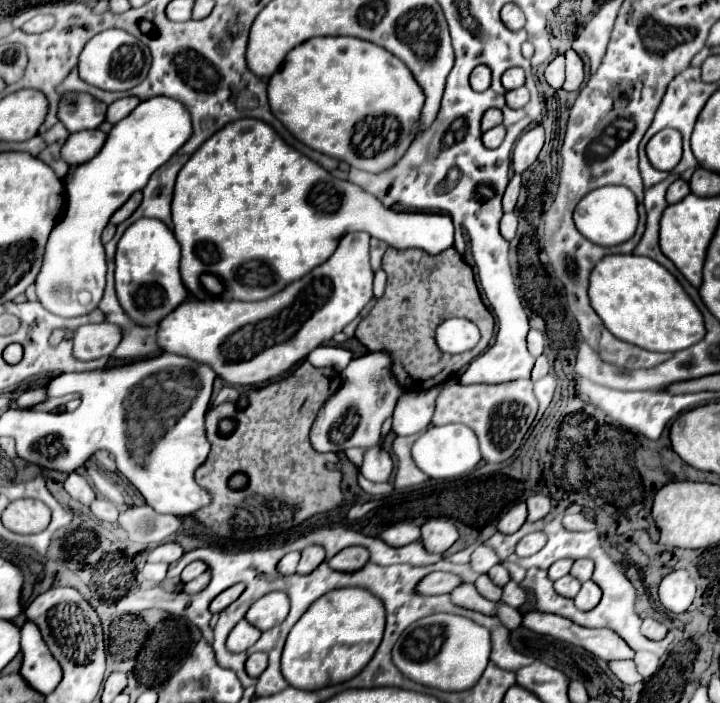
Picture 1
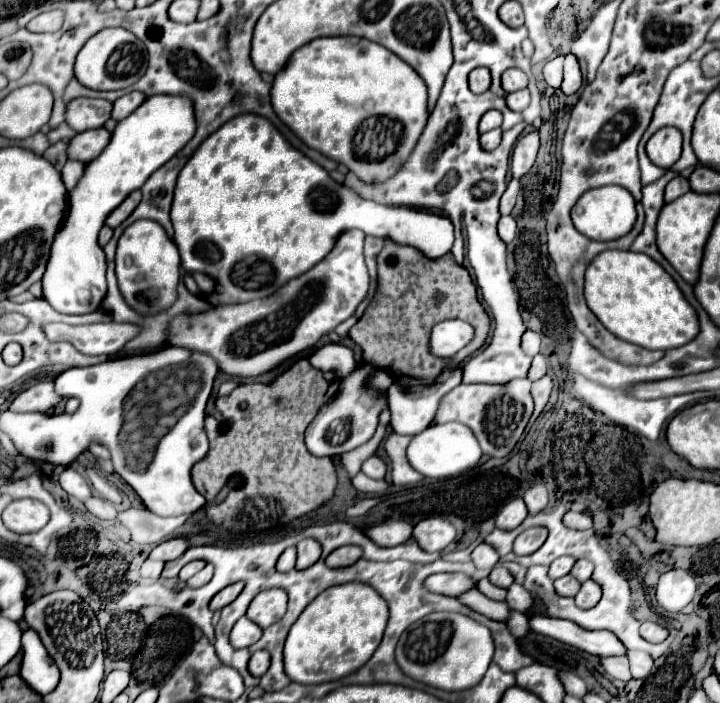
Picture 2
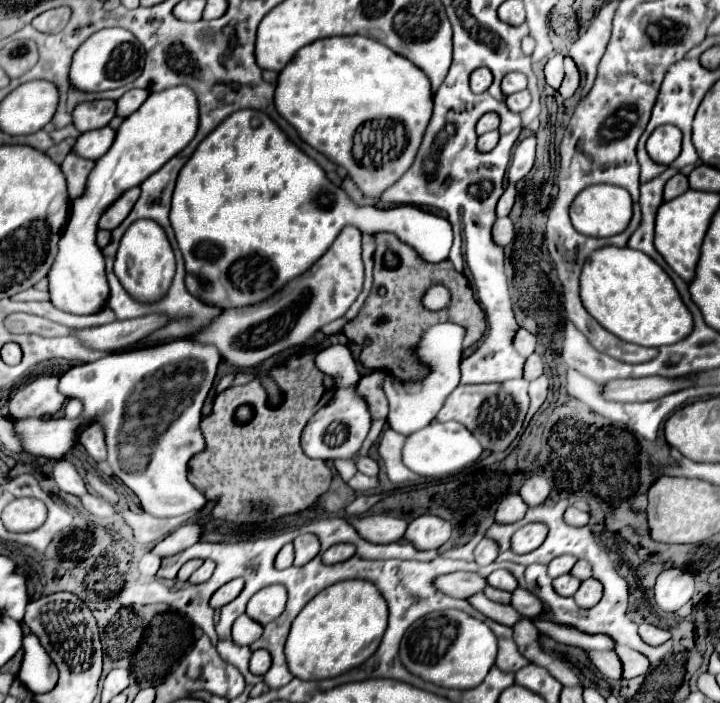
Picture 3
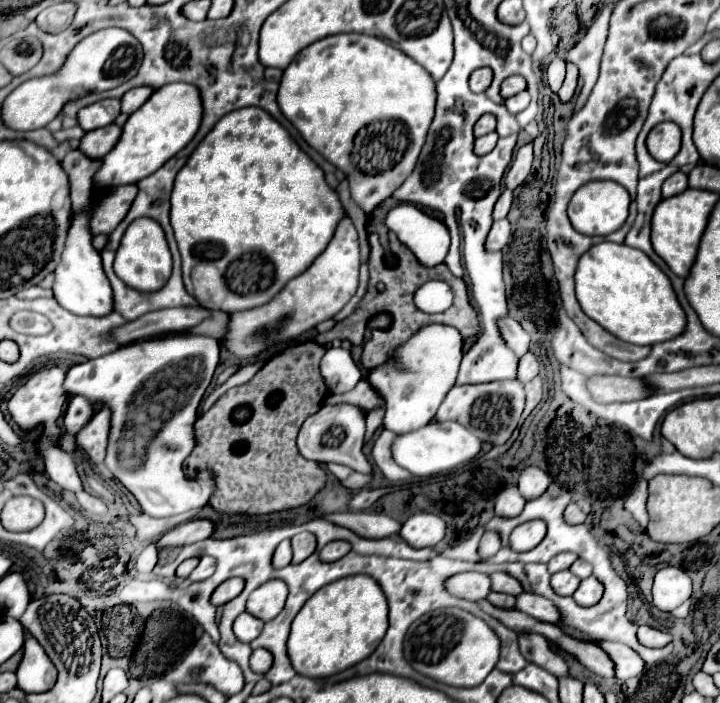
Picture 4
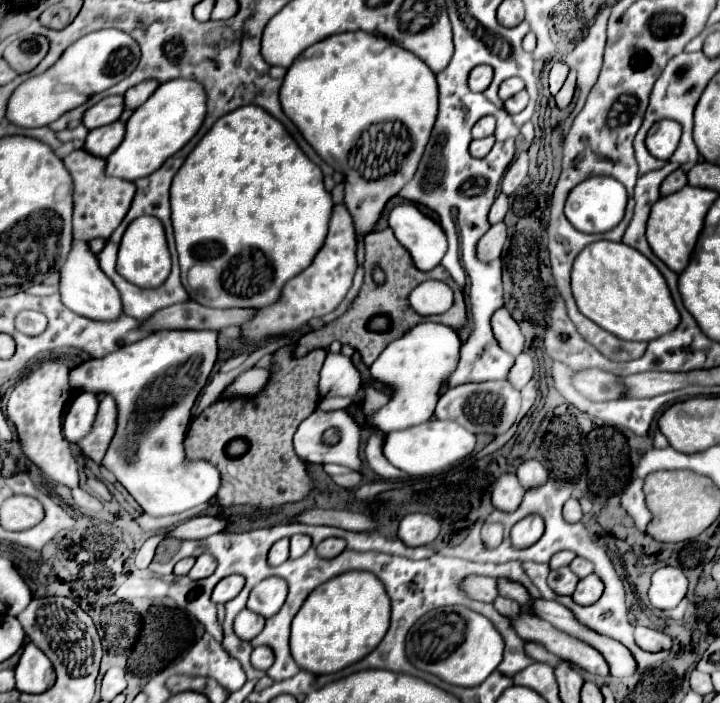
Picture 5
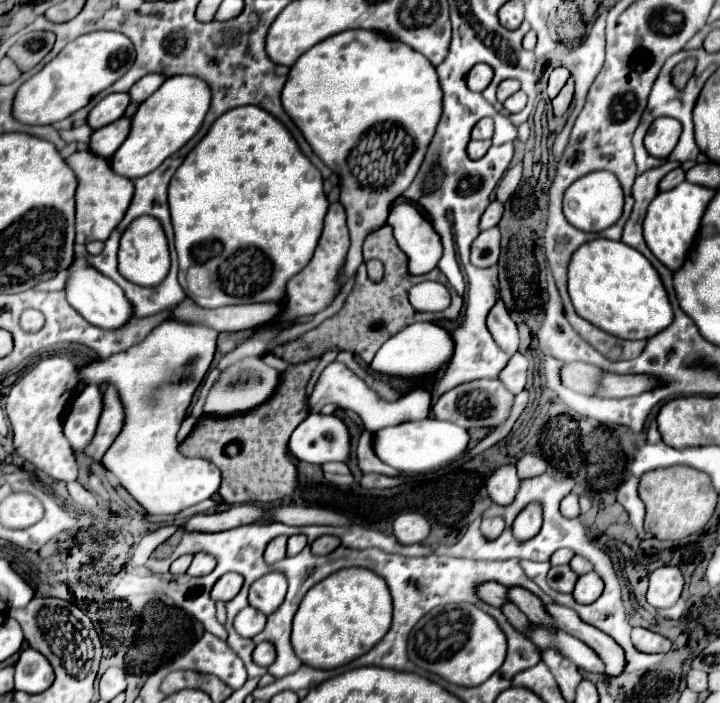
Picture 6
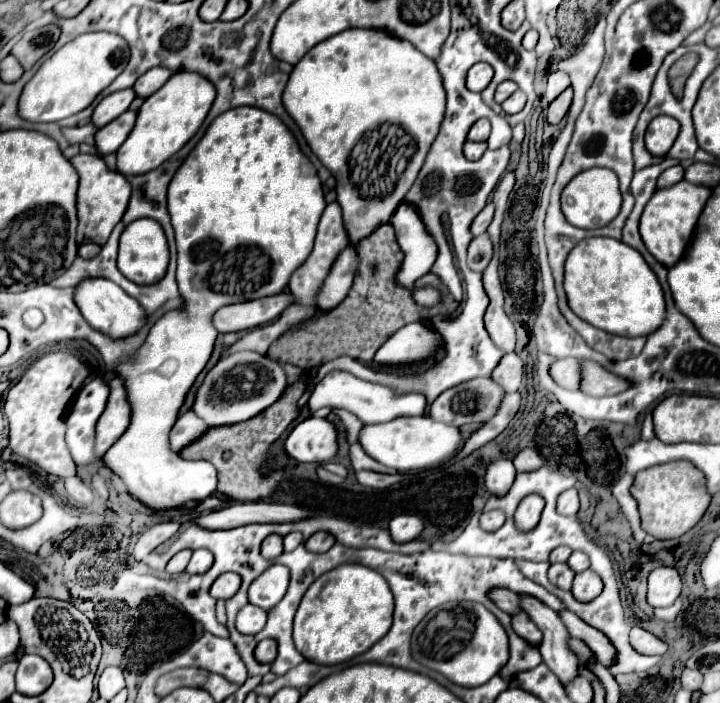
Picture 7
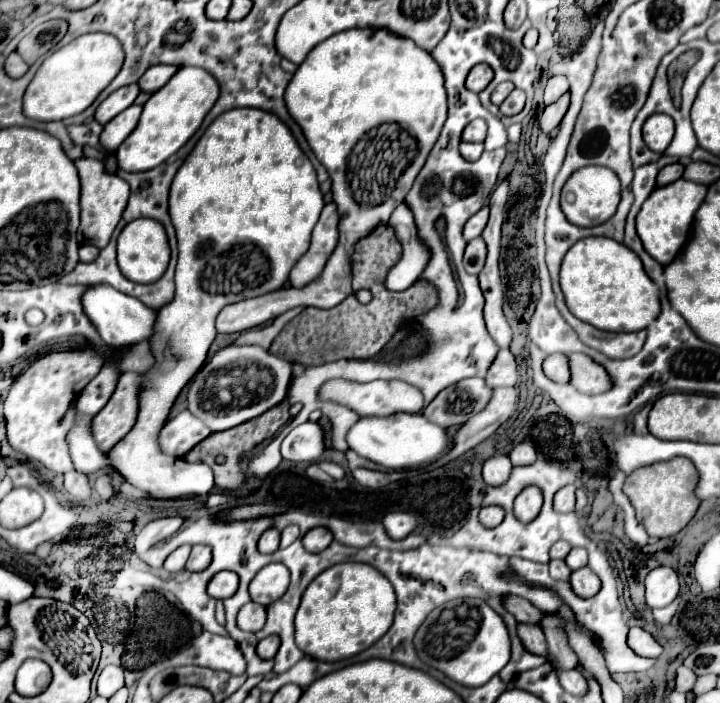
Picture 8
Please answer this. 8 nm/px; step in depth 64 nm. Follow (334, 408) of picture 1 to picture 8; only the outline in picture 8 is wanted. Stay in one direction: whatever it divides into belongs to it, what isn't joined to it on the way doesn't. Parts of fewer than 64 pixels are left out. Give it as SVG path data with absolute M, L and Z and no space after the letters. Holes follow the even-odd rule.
M318 422L296 426L282 442L282 456L292 462L318 462L326 452L326 434Z

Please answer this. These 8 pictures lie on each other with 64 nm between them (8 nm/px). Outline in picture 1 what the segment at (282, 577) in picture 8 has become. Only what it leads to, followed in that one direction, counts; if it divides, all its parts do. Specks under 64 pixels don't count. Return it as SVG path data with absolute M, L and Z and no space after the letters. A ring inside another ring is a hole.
M270 592L268 596L262 596L250 606L250 610L246 612L246 620L254 624L260 632L266 632L282 624L288 612L290 612L288 596L284 596L284 592Z

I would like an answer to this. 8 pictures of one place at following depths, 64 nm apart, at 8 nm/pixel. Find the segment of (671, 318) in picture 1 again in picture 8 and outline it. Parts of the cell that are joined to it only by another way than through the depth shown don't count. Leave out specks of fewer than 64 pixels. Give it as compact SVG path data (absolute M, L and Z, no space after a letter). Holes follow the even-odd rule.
M584 238L562 260L560 286L568 310L600 330L640 332L660 316L660 290L644 272L638 254L610 238Z

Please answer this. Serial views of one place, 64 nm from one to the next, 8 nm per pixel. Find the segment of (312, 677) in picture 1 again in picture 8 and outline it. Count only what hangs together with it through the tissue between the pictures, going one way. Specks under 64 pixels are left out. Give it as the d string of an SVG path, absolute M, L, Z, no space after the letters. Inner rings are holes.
M344 562L318 574L306 588L296 614L296 644L306 656L324 662L350 658L376 640L392 626L396 596L392 584L368 564Z

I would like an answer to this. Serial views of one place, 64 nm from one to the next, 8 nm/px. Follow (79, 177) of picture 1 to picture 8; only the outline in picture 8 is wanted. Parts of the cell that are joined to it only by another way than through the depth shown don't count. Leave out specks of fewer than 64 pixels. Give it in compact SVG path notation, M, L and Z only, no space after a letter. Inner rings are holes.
M180 68L166 86L150 96L134 132L116 150L118 166L124 172L144 172L160 166L176 154L200 128L206 112L220 94L218 82L202 68ZM108 284L88 286L88 290L82 294L82 308L84 308L84 314L90 318L90 322L96 326L96 330L100 332L102 340L114 348L138 344L152 336L156 312L152 312L140 300L126 296Z

